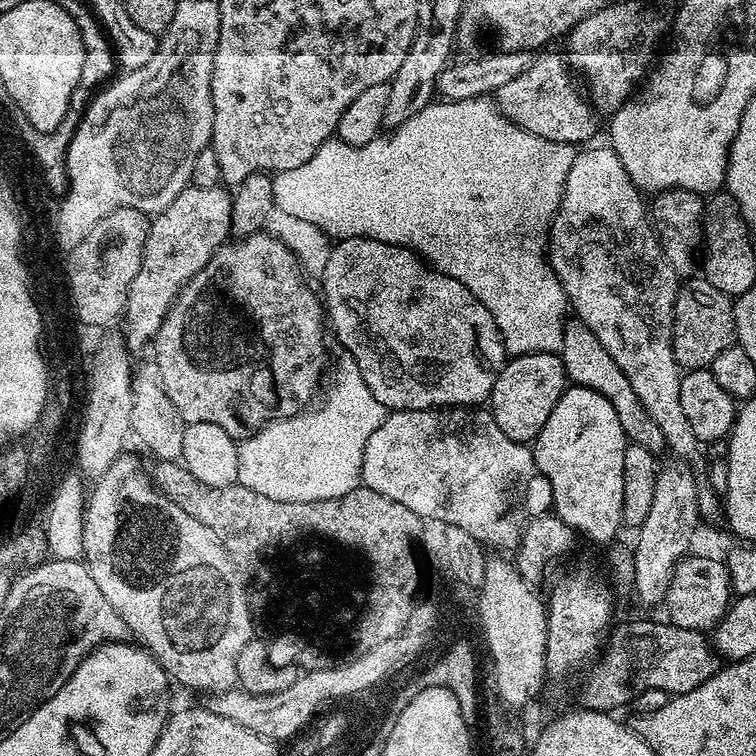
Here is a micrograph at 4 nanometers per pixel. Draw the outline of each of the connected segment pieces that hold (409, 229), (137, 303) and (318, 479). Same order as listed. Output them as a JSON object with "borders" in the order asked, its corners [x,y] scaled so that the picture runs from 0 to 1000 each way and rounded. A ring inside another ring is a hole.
{"borders":[[[[649,131],[634,132],[595,132],[591,135],[573,135],[566,138],[548,156],[537,156],[532,167],[517,171],[512,179],[504,177],[484,193],[463,193],[447,183],[434,185],[410,209],[410,214],[399,214],[399,220],[389,220],[389,225],[364,229],[358,234],[361,243],[361,267],[364,274],[378,278],[378,283],[389,283],[389,288],[399,288],[410,294],[410,299],[421,299],[437,315],[456,317],[470,312],[487,312],[491,317],[504,317],[512,323],[530,323],[534,328],[544,328],[578,360],[601,368],[627,389],[643,410],[653,421],[659,437],[667,448],[667,463],[673,472],[694,471],[702,466],[733,466],[743,463],[746,430],[749,419],[746,411],[753,411],[751,392],[746,388],[743,373],[725,351],[725,304],[735,286],[738,272],[743,267],[749,230],[754,230],[754,220],[759,220],[763,197],[755,190],[728,188],[722,183],[712,183],[712,177],[701,177],[694,169],[687,169],[664,152]]],[[[247,247],[196,298],[190,340],[177,373],[169,380],[169,406],[161,414],[169,427],[169,450],[175,455],[205,451],[214,426],[222,419],[228,401],[238,385],[278,347],[283,335],[303,316],[308,255],[300,247]]],[[[458,464],[446,467],[431,497],[434,520],[423,536],[419,533],[377,556],[358,556],[327,582],[316,583],[316,640],[331,648],[341,648],[341,653],[352,653],[352,659],[362,659],[368,664],[421,664],[431,659],[452,659],[452,653],[463,653],[478,639],[476,623],[484,585],[489,585],[489,574],[495,574],[500,563],[511,560],[511,542],[505,532],[489,521],[489,511],[484,511],[479,489],[474,489],[474,479],[468,479]]]]}

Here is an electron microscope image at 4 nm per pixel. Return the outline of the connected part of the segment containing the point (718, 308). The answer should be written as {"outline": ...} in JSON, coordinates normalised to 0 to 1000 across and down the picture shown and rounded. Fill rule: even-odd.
{"outline":[[[930,368],[909,372],[910,381],[901,380],[894,388],[889,411],[889,462],[901,488],[937,487],[955,463],[970,459],[974,447],[970,393],[955,389]]]}

